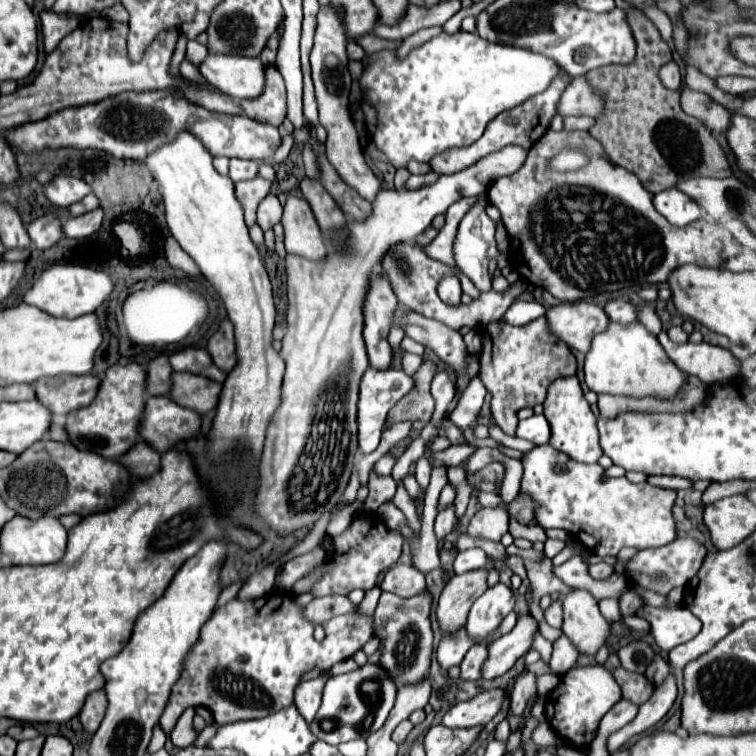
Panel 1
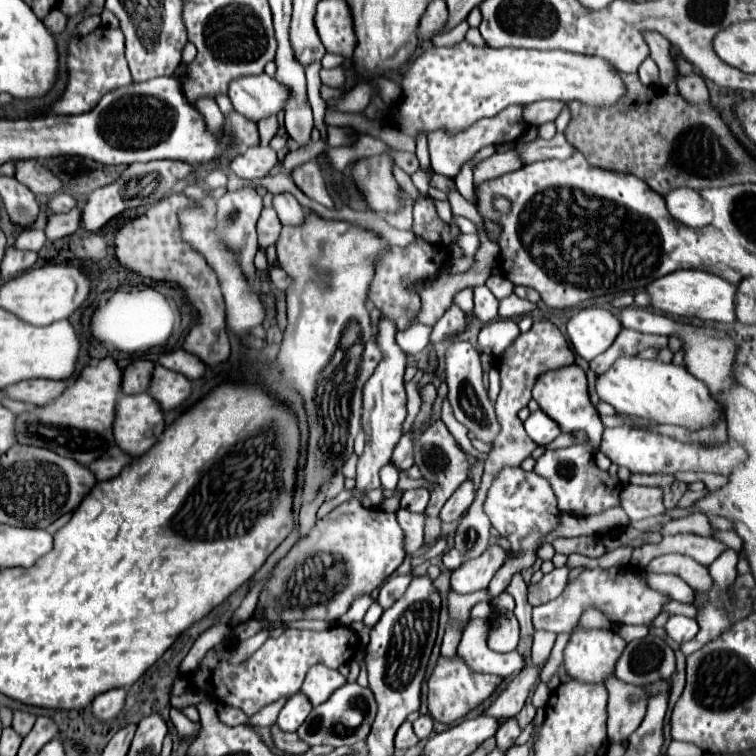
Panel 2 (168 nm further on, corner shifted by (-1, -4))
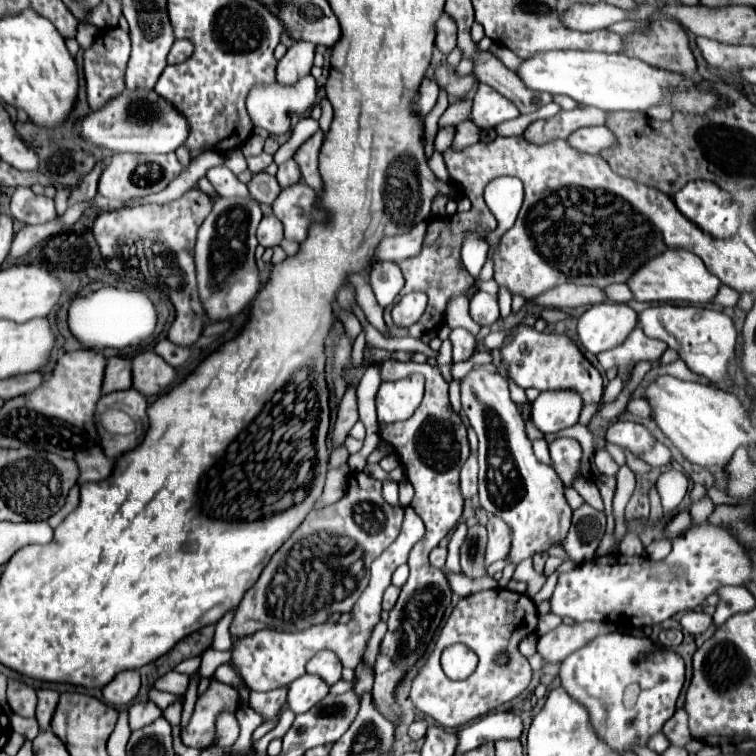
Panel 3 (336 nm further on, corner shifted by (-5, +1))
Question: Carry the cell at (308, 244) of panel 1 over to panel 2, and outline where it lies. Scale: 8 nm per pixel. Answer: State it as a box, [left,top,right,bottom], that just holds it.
[272,193,304,225]

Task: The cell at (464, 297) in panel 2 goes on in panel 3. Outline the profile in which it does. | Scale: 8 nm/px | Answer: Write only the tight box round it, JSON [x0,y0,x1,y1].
[444,290,480,336]

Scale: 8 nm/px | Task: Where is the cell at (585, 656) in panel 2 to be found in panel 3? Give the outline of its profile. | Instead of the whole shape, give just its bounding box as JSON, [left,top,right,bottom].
[560,632,684,752]

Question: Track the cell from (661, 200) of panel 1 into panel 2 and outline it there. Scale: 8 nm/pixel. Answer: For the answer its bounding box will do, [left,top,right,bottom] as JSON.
[666,187,714,227]

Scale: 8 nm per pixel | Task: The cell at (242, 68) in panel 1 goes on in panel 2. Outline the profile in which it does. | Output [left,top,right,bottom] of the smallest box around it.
[228,73,290,123]

